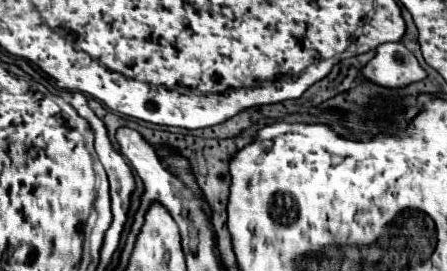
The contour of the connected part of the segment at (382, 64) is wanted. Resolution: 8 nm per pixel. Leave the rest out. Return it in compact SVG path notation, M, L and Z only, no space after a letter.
M397 42L379 46L375 58L361 68L361 76L383 88L407 88L409 84L427 78L427 72L419 66L413 52Z

